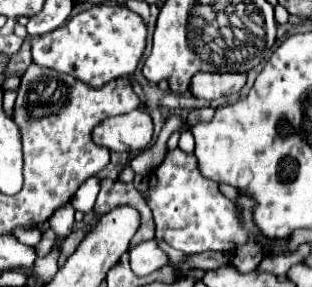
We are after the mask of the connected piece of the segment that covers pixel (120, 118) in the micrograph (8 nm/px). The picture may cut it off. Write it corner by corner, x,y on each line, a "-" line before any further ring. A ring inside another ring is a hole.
147,111
109,117
93,129
93,141
111,151
139,151
153,139
153,121

